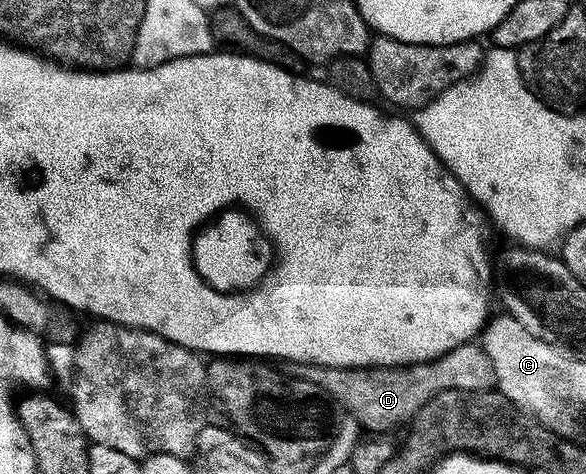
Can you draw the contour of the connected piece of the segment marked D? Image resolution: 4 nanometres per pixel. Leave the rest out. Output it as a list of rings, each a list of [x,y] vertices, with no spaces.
[[[475,344],[458,346],[436,362],[428,362],[421,366],[369,370],[307,366],[305,377],[308,382],[316,382],[350,417],[357,419],[364,431],[395,432],[398,426],[406,427],[420,408],[441,392],[490,390],[496,385],[497,375],[493,360],[486,349],[479,347],[478,350],[477,347]]]

